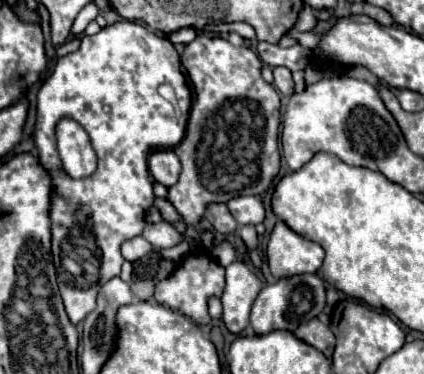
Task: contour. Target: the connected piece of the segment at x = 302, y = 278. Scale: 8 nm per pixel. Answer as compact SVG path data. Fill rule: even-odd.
M300 274L292 278L282 278L260 290L252 306L250 324L256 334L268 334L272 330L294 332L300 324L316 318L324 310L324 306L326 306L326 288L324 280L318 274Z

